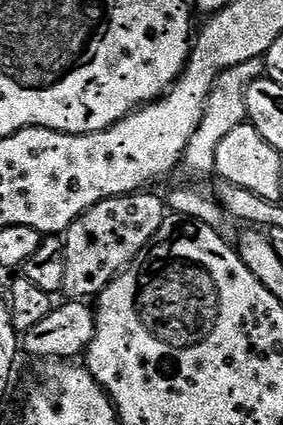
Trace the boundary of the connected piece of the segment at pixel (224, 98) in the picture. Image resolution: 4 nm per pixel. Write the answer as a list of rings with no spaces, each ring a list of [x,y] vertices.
[[[263,58],[251,59],[247,63],[222,69],[216,82],[213,84],[212,92],[205,103],[203,118],[187,144],[187,150],[183,157],[184,167],[188,167],[195,174],[207,174],[216,171],[217,163],[215,154],[218,153],[219,143],[227,134],[231,134],[236,126],[246,123],[246,96],[252,82],[264,77],[265,62]]]

